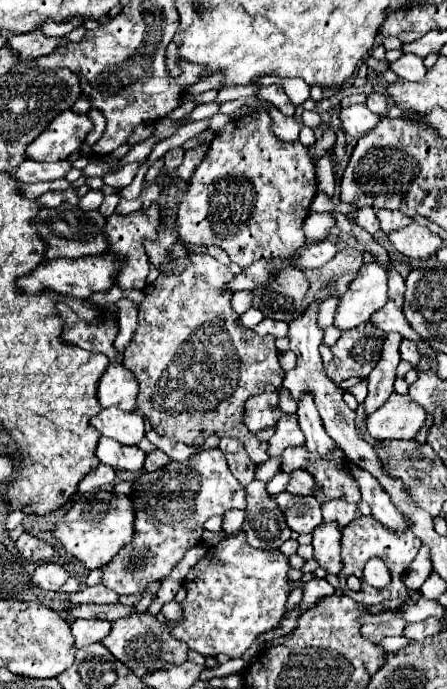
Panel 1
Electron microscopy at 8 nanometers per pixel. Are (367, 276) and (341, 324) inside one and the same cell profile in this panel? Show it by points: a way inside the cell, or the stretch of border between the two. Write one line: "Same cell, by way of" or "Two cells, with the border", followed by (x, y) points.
Same cell, by way of (355, 304)

